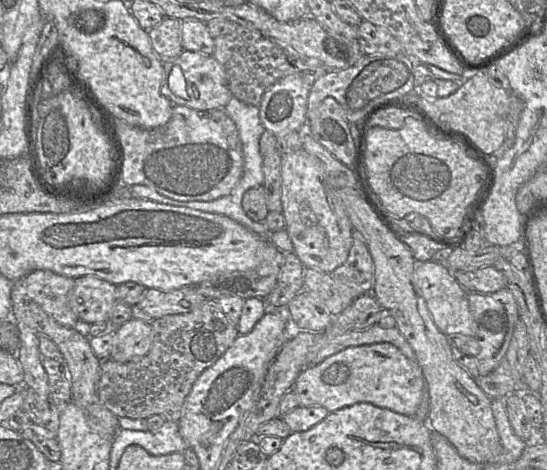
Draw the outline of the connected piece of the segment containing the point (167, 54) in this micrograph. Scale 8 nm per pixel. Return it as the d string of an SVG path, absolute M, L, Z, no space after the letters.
M165 17L159 25L148 31L153 49L163 62L171 62L183 52L181 28L181 20Z

